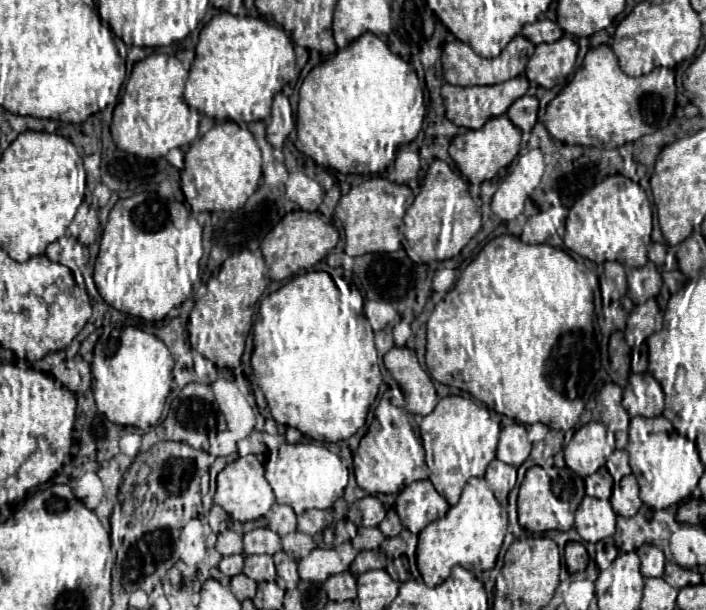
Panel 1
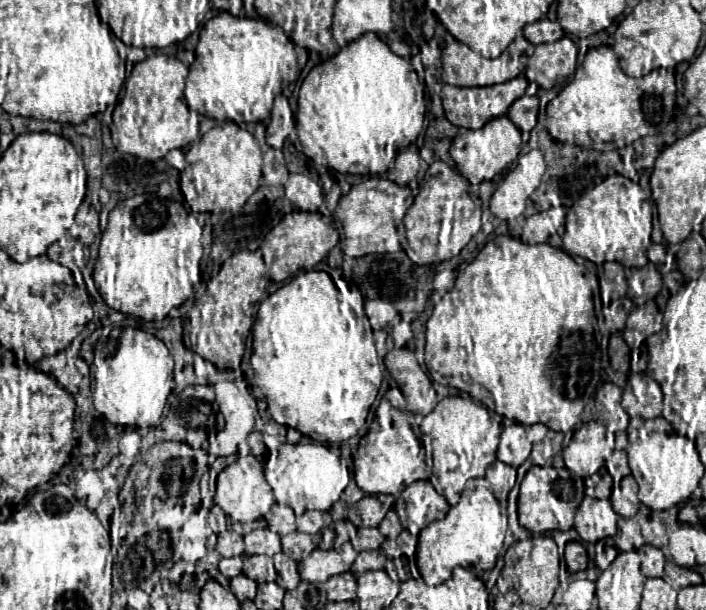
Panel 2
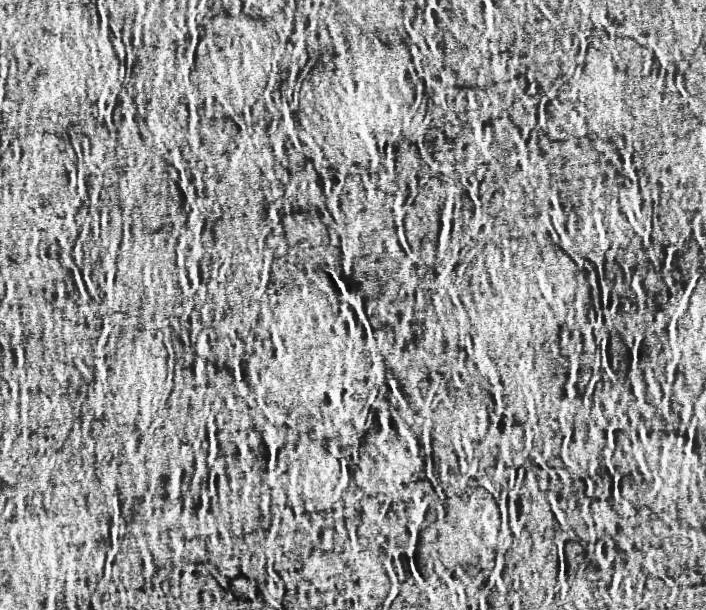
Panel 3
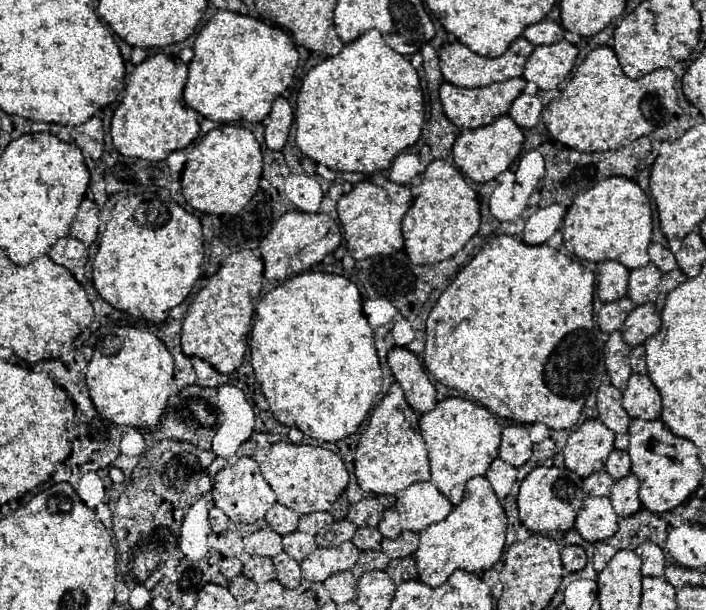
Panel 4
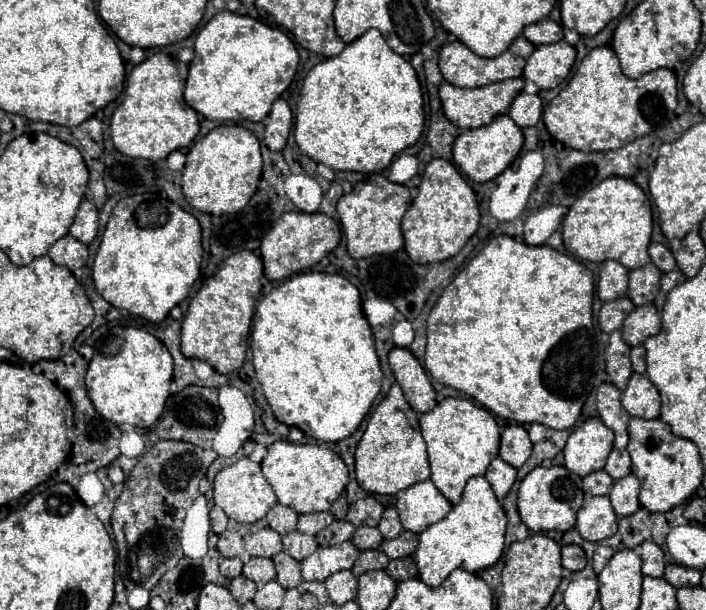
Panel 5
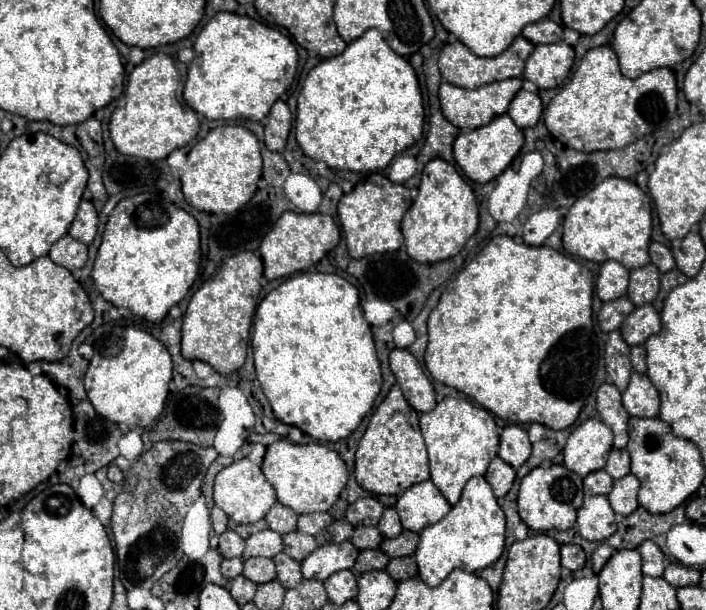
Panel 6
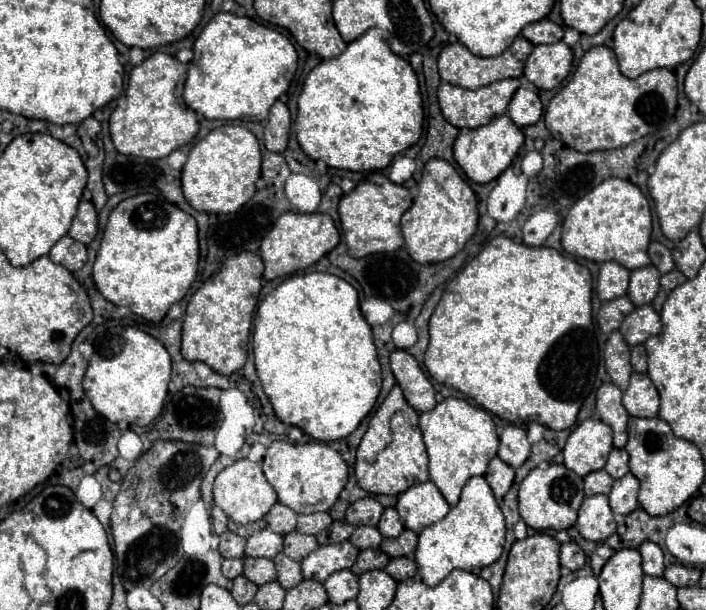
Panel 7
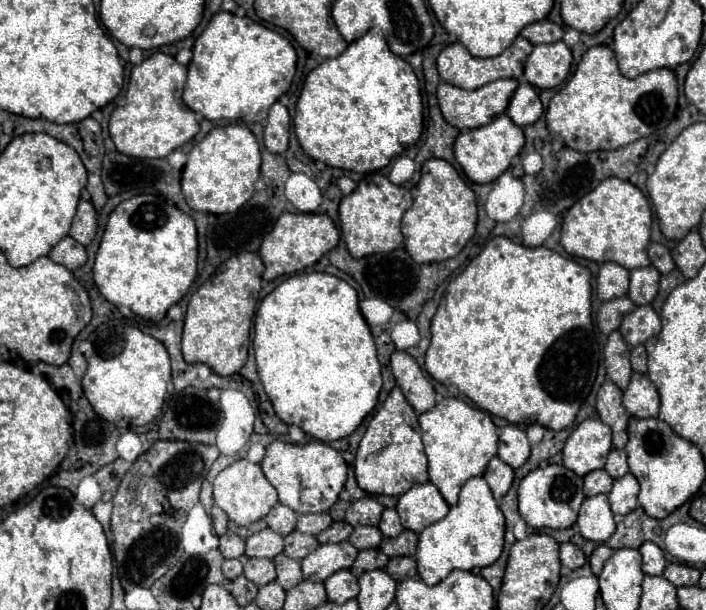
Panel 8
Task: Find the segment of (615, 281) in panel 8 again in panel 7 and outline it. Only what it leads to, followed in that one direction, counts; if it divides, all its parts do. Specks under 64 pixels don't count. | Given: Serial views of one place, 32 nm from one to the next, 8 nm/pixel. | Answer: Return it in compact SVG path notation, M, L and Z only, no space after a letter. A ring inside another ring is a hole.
M610 260L600 266L598 274L598 284L596 292L600 300L612 300L618 296L626 296L628 290L628 280L630 280L630 270L624 268L622 264Z

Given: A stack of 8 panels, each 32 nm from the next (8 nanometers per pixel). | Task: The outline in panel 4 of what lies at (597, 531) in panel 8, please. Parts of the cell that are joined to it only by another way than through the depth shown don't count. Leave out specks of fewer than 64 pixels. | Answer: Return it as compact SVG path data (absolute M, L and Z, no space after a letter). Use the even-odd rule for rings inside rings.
M586 496L578 510L576 532L588 542L614 536L618 532L618 514L614 512L610 498Z

